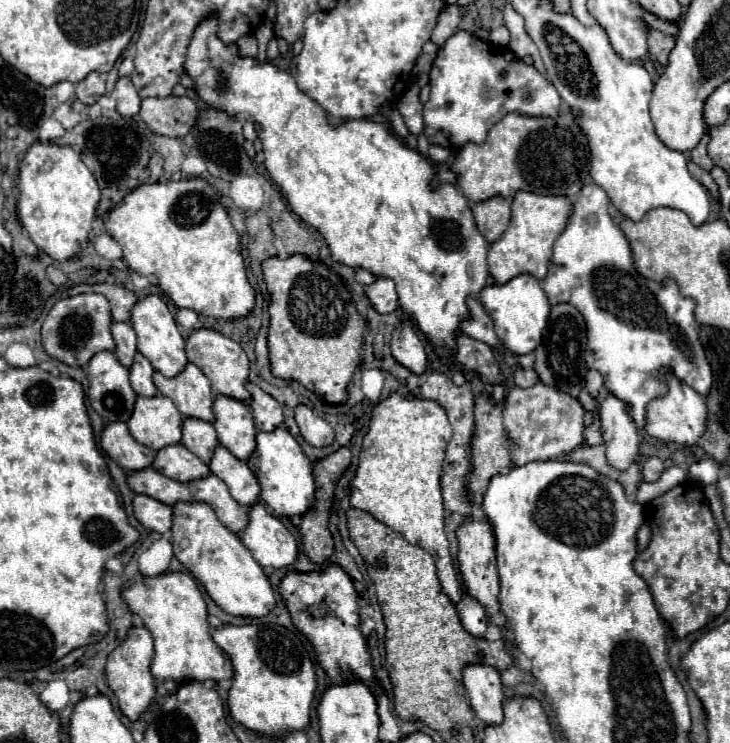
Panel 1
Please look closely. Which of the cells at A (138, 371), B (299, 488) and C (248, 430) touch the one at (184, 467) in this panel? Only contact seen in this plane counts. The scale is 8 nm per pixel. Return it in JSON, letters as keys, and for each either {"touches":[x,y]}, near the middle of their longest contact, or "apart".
{"A":"apart","B":"apart","C":"apart"}

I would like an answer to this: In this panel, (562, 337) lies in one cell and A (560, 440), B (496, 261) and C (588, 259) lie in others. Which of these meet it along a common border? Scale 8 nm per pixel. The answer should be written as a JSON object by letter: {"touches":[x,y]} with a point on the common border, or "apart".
{"A":{"touches":[557,388]},"B":"apart","C":{"touches":[585,328]}}

